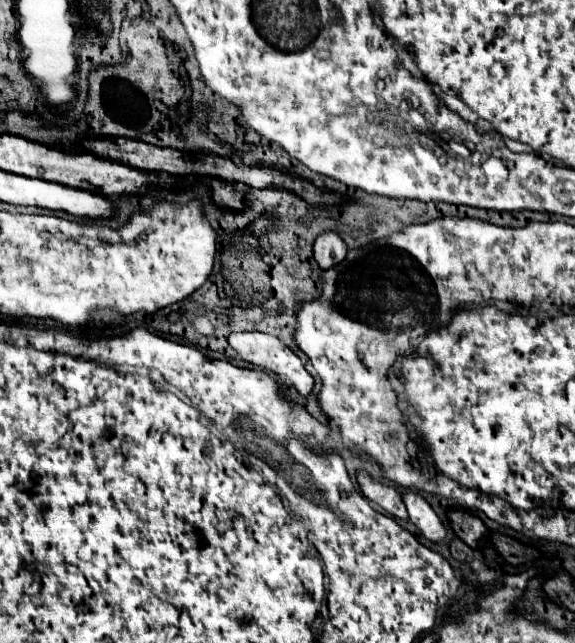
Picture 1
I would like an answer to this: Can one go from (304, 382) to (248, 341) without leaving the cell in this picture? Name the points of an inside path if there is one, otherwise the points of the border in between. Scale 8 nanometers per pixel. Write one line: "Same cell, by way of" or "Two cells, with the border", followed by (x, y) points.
Same cell, by way of (274, 360)

